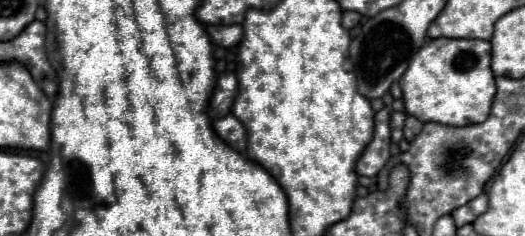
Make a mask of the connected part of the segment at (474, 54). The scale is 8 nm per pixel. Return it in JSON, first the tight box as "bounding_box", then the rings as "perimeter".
{"bounding_box":[400,39,494,125],"perimeter":[[[432,39],[412,57],[400,79],[404,107],[420,121],[444,125],[472,125],[486,121],[494,95],[494,73],[490,69],[490,43],[478,39]]]}

